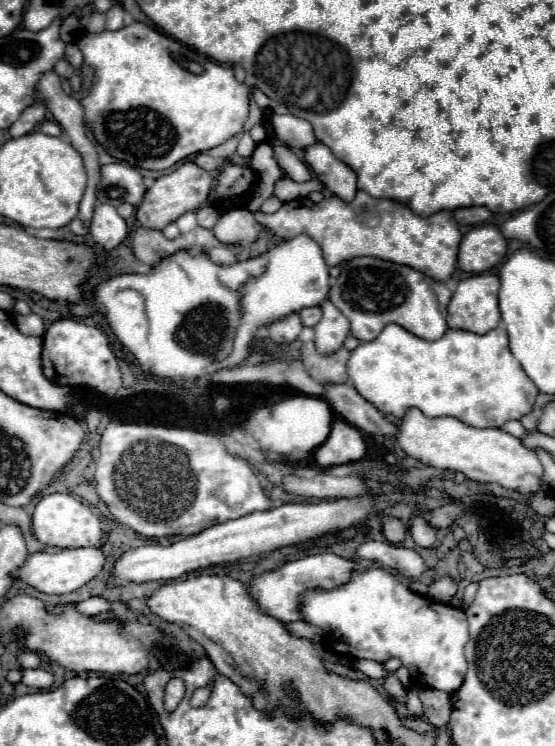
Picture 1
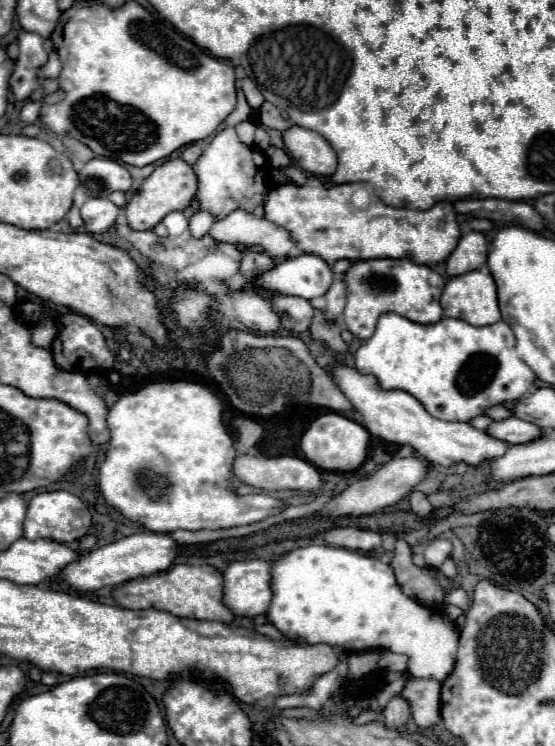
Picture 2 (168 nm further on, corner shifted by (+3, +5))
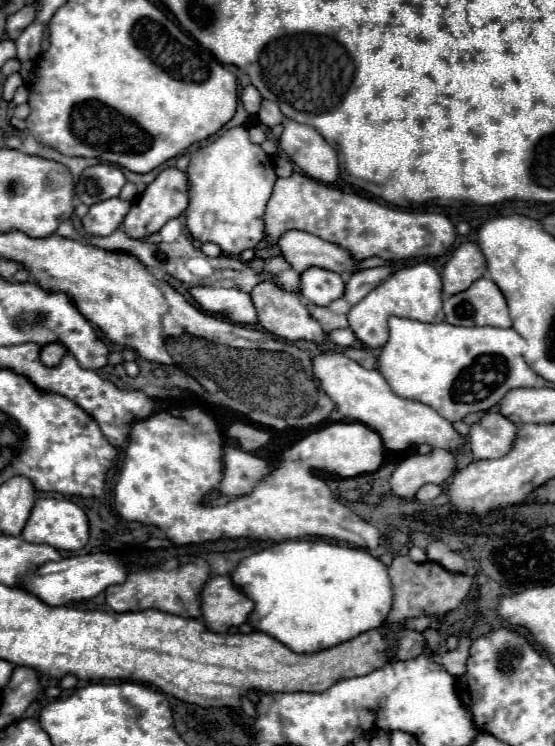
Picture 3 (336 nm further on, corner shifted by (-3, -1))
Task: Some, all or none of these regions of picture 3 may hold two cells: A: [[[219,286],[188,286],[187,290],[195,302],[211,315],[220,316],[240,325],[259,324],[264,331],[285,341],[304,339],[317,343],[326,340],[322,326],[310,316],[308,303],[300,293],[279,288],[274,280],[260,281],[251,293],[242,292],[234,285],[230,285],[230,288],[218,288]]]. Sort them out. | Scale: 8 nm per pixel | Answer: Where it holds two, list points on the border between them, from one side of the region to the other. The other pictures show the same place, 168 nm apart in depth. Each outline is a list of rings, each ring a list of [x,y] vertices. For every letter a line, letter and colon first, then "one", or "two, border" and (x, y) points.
A: two, border (251, 293), (250, 299), (255, 309), (257, 323)

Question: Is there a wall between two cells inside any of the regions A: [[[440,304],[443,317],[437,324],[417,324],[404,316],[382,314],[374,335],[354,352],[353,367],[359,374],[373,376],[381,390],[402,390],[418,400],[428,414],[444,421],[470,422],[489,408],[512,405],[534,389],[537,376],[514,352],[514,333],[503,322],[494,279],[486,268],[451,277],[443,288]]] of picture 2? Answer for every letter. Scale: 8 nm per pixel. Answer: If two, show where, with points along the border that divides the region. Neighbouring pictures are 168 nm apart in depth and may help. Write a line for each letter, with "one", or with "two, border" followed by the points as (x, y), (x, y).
A: two, border (443, 317), (464, 319), (476, 326), (487, 325), (501, 320)

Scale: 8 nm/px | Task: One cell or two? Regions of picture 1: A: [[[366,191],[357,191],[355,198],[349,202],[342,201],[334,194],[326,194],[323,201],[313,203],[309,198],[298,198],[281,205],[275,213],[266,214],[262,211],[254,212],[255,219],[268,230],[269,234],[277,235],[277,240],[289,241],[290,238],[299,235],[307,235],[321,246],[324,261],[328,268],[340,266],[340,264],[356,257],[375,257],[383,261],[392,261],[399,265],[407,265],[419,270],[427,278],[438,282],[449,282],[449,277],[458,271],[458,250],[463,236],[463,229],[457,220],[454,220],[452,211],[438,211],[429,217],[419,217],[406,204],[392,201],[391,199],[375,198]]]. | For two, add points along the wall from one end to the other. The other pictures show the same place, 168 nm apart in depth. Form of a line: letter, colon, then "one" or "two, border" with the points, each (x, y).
A: one

